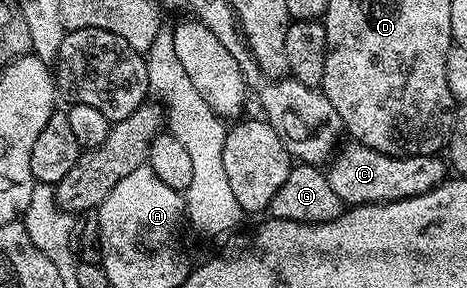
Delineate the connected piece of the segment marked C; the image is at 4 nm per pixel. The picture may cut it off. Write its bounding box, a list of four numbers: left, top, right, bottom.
[325,145,449,207]

